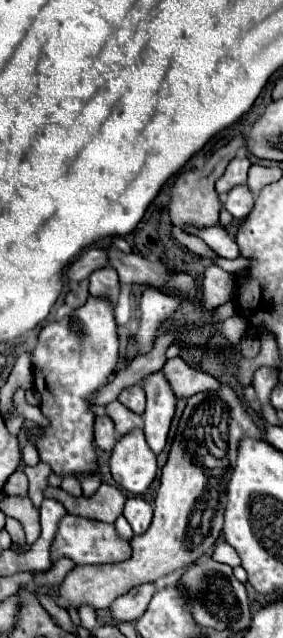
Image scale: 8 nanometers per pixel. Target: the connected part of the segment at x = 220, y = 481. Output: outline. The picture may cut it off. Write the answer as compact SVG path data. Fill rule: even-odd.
M220 385L218 393L196 393L188 399L186 409L182 413L182 423L196 423L196 461L192 461L192 455L186 451L186 447L182 445L182 435L176 435L168 461L162 467L162 475L160 475L160 487L158 487L158 495L154 501L154 519L152 525L148 527L146 533L142 535L134 535L132 537L132 557L128 561L122 563L114 563L114 565L100 565L100 567L92 567L92 565L74 565L72 571L64 577L64 581L52 591L50 587L42 585L34 585L30 583L28 589L34 595L54 595L56 605L62 609L80 609L82 605L90 605L92 609L108 609L110 603L128 593L132 587L144 585L144 583L154 583L160 577L186 567L190 563L194 563L196 559L200 559L204 553L210 553L220 537L222 531L222 517L224 517L224 509L226 509L226 483L232 475L232 469L236 465L236 449L238 449L238 441L240 437L252 437L252 439L262 439L264 433L256 427L256 423L252 421L252 417L244 411L236 391L228 385Z

